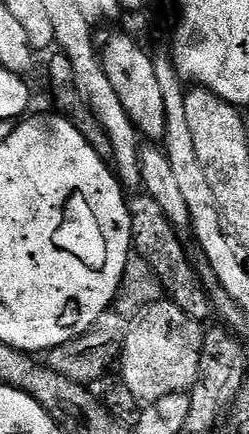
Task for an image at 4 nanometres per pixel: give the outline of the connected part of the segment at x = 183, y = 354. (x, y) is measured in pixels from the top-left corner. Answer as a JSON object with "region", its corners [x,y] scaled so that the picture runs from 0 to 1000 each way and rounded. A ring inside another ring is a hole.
{"region":[[[671,689],[618,698],[522,753],[474,825],[514,906],[558,929],[606,929],[687,906],[755,906],[795,873],[823,760],[731,707]]]}

